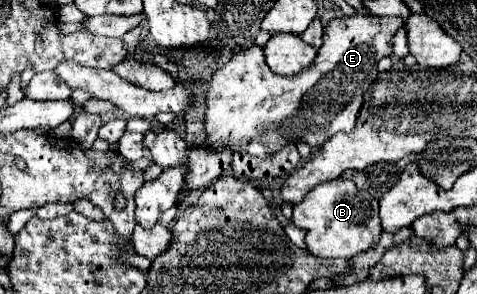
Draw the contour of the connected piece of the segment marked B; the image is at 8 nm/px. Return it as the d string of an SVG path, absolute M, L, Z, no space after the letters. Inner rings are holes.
M353 181L321 183L307 193L307 197L293 207L293 225L305 231L309 253L325 259L353 259L377 245L381 235L381 219L377 217L377 199L363 197L363 191Z

